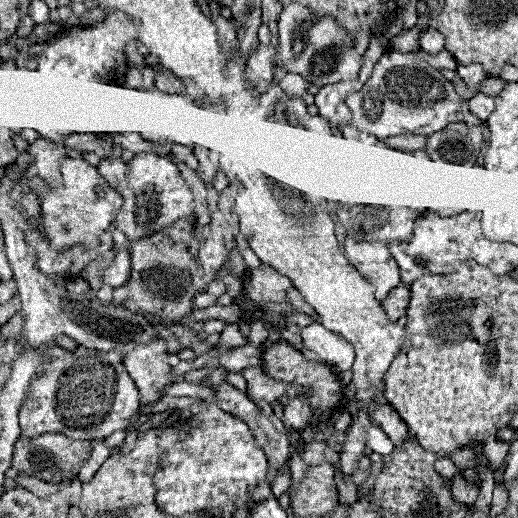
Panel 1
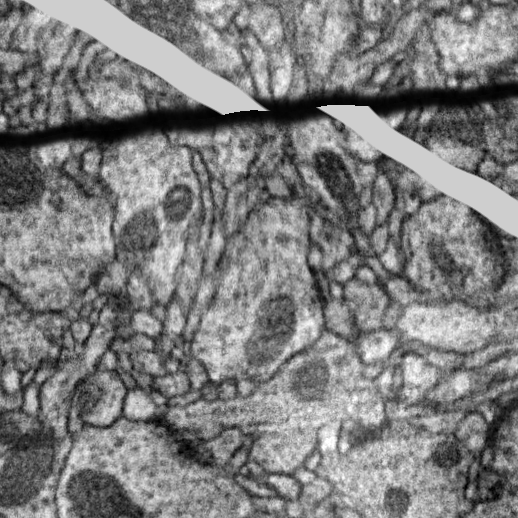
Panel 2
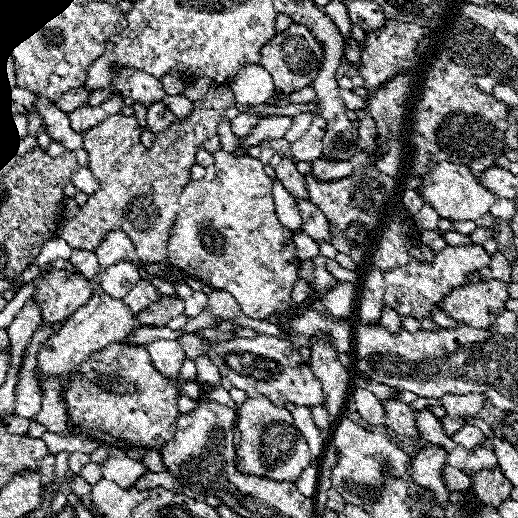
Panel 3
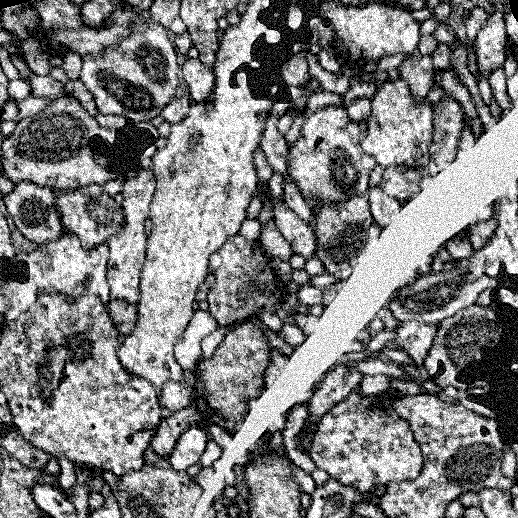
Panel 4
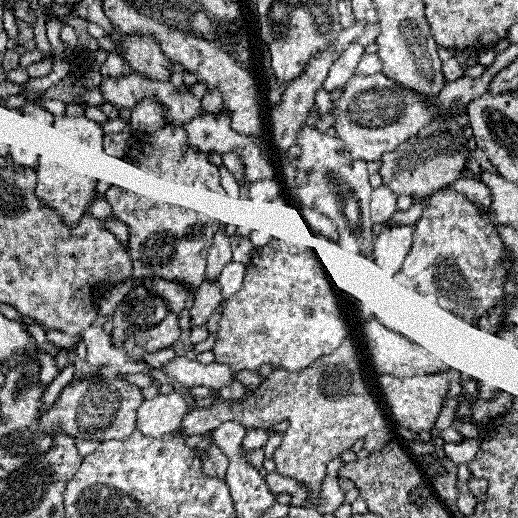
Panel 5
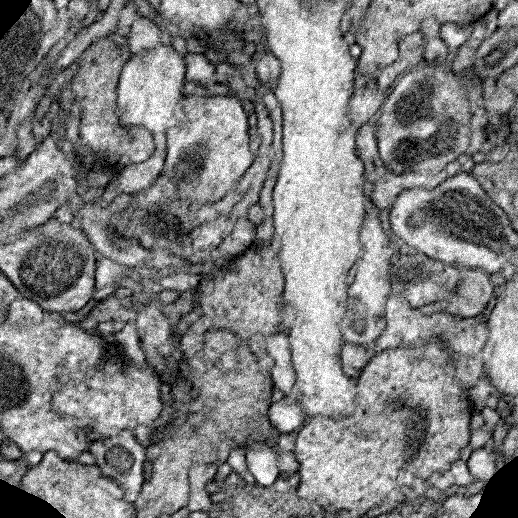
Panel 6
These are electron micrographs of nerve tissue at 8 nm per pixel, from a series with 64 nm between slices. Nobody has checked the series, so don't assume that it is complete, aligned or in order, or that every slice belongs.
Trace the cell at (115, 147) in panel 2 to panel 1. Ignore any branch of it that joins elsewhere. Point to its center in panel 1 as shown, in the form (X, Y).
(155, 195)

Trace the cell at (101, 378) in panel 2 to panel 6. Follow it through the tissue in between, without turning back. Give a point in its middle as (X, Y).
(53, 265)

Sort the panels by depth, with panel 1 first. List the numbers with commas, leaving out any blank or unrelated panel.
1, 4, 6, 5, 3, 2

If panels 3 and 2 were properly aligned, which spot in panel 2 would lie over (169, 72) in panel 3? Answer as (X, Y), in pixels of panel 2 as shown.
(196, 463)

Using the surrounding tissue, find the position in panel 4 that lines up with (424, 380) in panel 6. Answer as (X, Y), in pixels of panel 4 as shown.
(54, 315)

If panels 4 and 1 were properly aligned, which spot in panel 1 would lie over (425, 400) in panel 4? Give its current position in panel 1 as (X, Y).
(145, 437)

